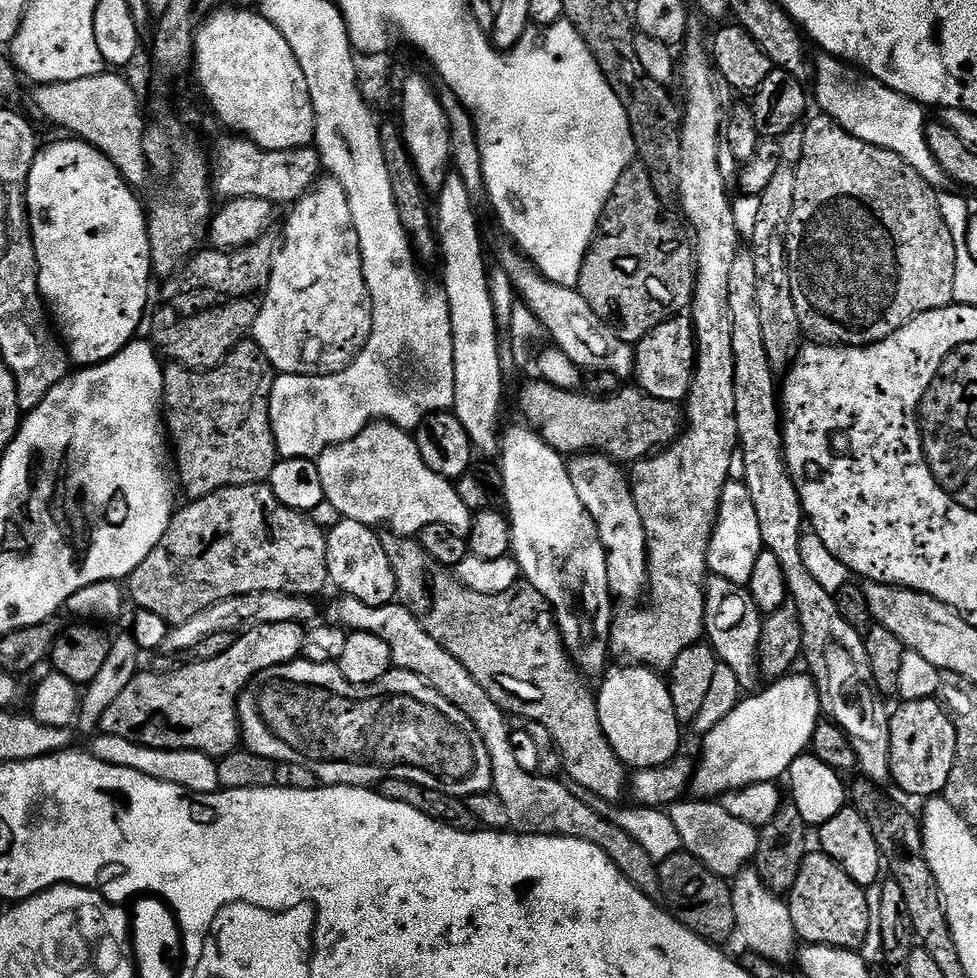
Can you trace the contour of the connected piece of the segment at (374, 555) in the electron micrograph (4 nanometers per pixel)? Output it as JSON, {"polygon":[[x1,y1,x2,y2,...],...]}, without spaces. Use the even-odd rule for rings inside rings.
{"polygon":[[343,519,327,533,327,538,328,579,344,591,345,597,375,608,396,600,396,579,390,558,386,558,379,535,369,525]]}

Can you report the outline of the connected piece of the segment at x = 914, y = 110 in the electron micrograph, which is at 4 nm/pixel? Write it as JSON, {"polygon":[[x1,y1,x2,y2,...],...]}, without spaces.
{"polygon":[[820,54,817,57,814,60,815,107,817,104,820,107,817,109,823,115,838,126,842,126,854,138,898,154,898,158,914,166,914,170,918,170,918,174,922,174,922,178,933,188,943,189,943,184,946,184,944,171,930,154,926,142,925,109,915,100,890,90,890,86,878,82,873,76,851,63,827,54]]}

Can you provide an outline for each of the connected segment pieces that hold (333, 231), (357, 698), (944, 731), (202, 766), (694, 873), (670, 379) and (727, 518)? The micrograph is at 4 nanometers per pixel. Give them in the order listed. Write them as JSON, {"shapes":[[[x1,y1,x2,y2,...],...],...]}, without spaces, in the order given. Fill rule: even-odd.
{"shapes":[[[324,178,317,183,311,192,308,192,301,200,291,205,289,212,292,213,288,216,288,225,282,228,283,244,276,255,272,277,266,285,268,293,265,294,264,300,259,301,260,313,254,322,250,336,254,343,266,354,266,358,271,362,277,373,285,376,323,376,329,372,341,372,364,349,372,333,372,299,368,293,366,278,362,274,362,254,358,242,358,230,354,230,354,218,350,218,348,195,346,190,342,190,342,186,338,181]],[[297,658,288,664,269,666,264,672,259,672,257,676,252,677,245,688,248,689,244,693,242,693,243,691,239,693,236,702,236,717,240,720,243,747,254,754,262,754,262,758,270,758,277,762,298,762,298,766,306,766,306,770,314,770,317,781,321,785,376,786,381,780,398,778,406,782,414,782,418,786,426,786,430,790,438,790,461,798,493,791,490,754,486,750,486,742,482,742,474,722,470,722,470,718,466,718,466,714,462,714,462,710,458,710,458,706,454,706,454,702,442,698,442,694,438,694,438,690,434,690,432,685,427,684,422,677,415,676,412,672,393,670,382,678,378,678,378,682,373,684,351,684,342,674,339,663,323,664]],[[939,699,930,700,905,700,899,705,901,708,891,713,889,722,890,754,889,774,891,783,896,783,908,796,924,796,923,798,936,798,941,795,950,782,950,770,954,770,954,758,958,738,954,730,952,717,948,715,947,708]],[[103,734,97,735,97,737,97,740,90,745,90,751,102,762,122,766,126,770,134,770,138,774,146,774,155,780,177,784,188,789,189,793,210,794,221,791,218,782,217,761,198,750,158,750,150,746,142,746,138,742,130,742,130,738,118,738]],[[683,850,659,861,659,866,660,896,667,911,676,917,678,923,698,934,709,944,717,946,723,945,723,940,734,936,736,932,734,898,729,881,725,877,714,874,706,865,698,862,698,858]],[[681,314,665,320,650,330,650,334,635,345,635,350,634,380,640,391,673,402,683,401,687,397,692,385,692,373,696,371,696,331,692,329,691,315]],[[729,482,722,490,720,513,716,515,716,525,712,527,712,536,708,539,708,571,713,576,747,586,750,578,754,578,754,565,763,551,761,527,758,526,750,490,743,482]]]}

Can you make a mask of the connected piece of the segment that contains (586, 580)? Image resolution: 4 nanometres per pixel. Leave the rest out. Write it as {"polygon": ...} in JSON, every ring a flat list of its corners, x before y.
{"polygon":[[517,422,508,433,502,436,502,451,498,464,504,473,504,504,506,515,512,523,511,555,518,562,521,577,538,590,552,607,556,615,556,624,560,627,560,636,564,646,572,655,576,667,585,677,599,677,609,667,610,637,614,619,614,597,608,585,608,567,598,530,574,490,574,482,568,473,565,457,555,452,533,428]]}

